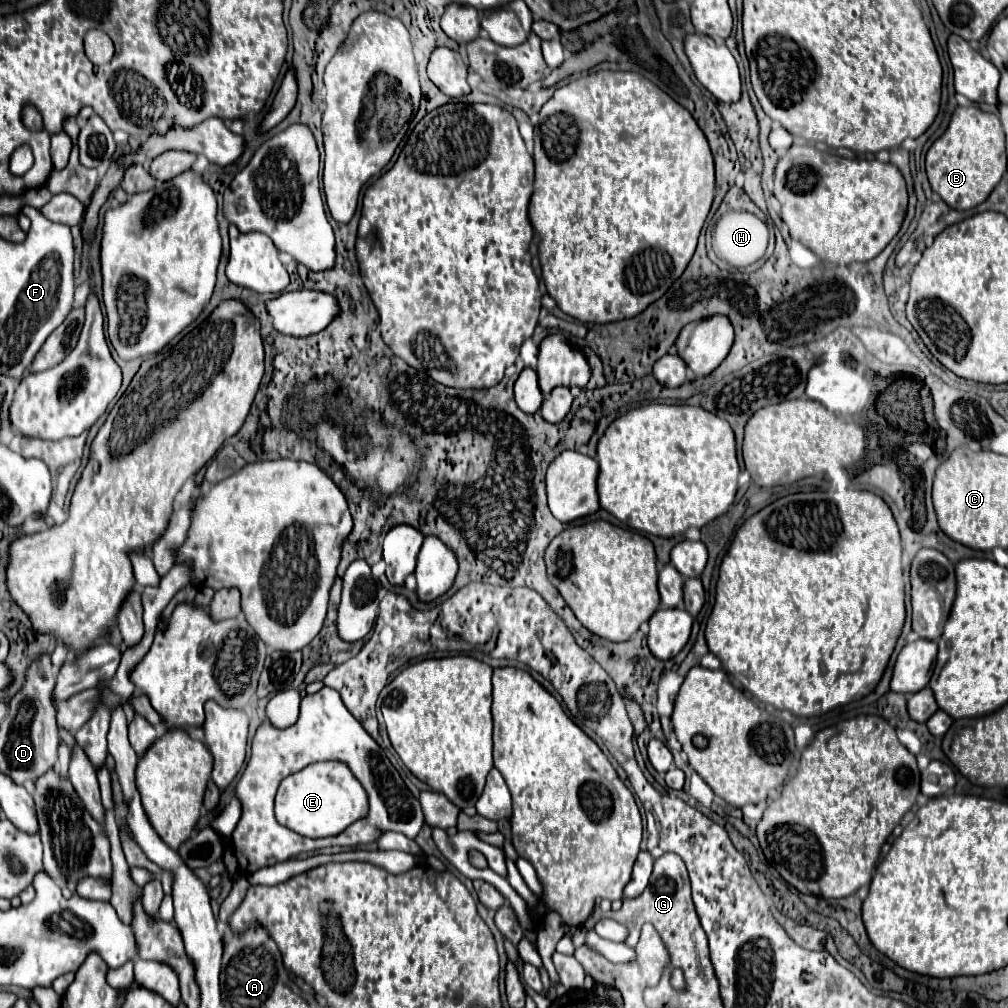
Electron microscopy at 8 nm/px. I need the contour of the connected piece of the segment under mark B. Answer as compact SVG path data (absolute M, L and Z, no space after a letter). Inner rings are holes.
M959 106L953 112L945 134L929 148L925 166L933 192L937 192L951 208L969 210L985 202L1007 170L1005 132L999 116L983 112L977 106Z

